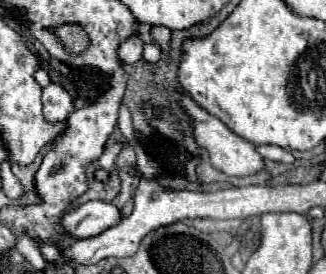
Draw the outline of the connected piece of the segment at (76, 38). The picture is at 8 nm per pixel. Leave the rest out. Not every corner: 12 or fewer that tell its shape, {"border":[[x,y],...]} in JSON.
{"border":[[60,24],[54,36],[70,54],[84,52],[90,38],[78,24]]}

